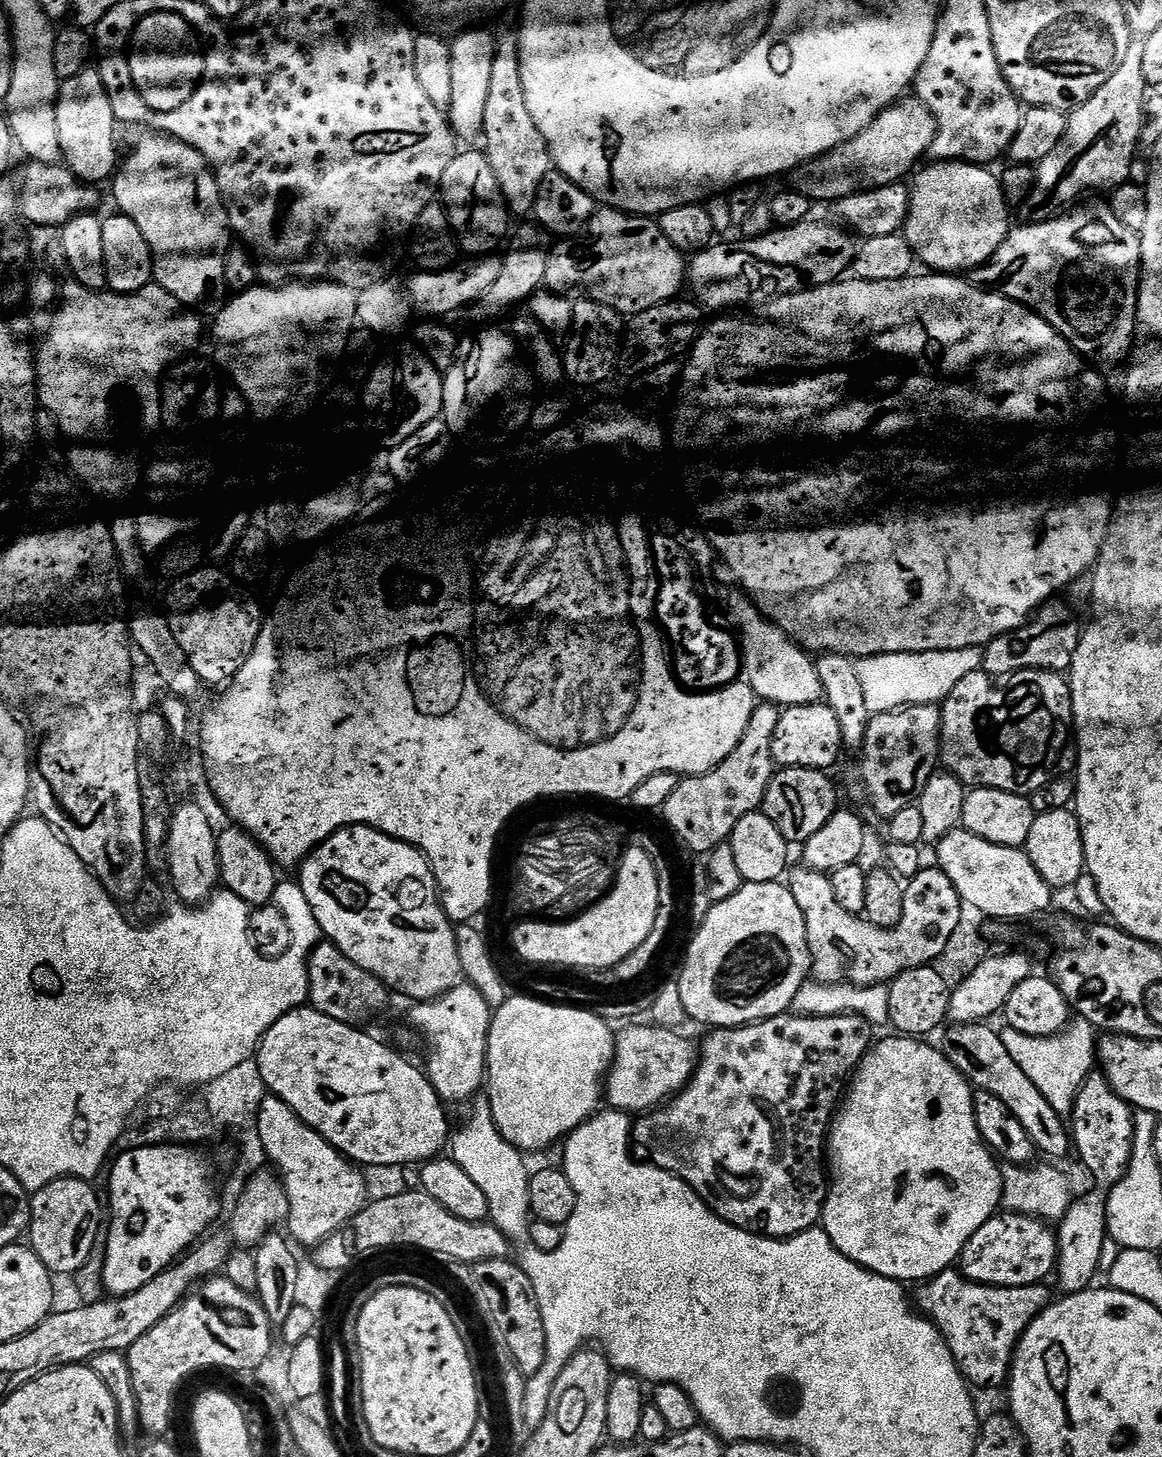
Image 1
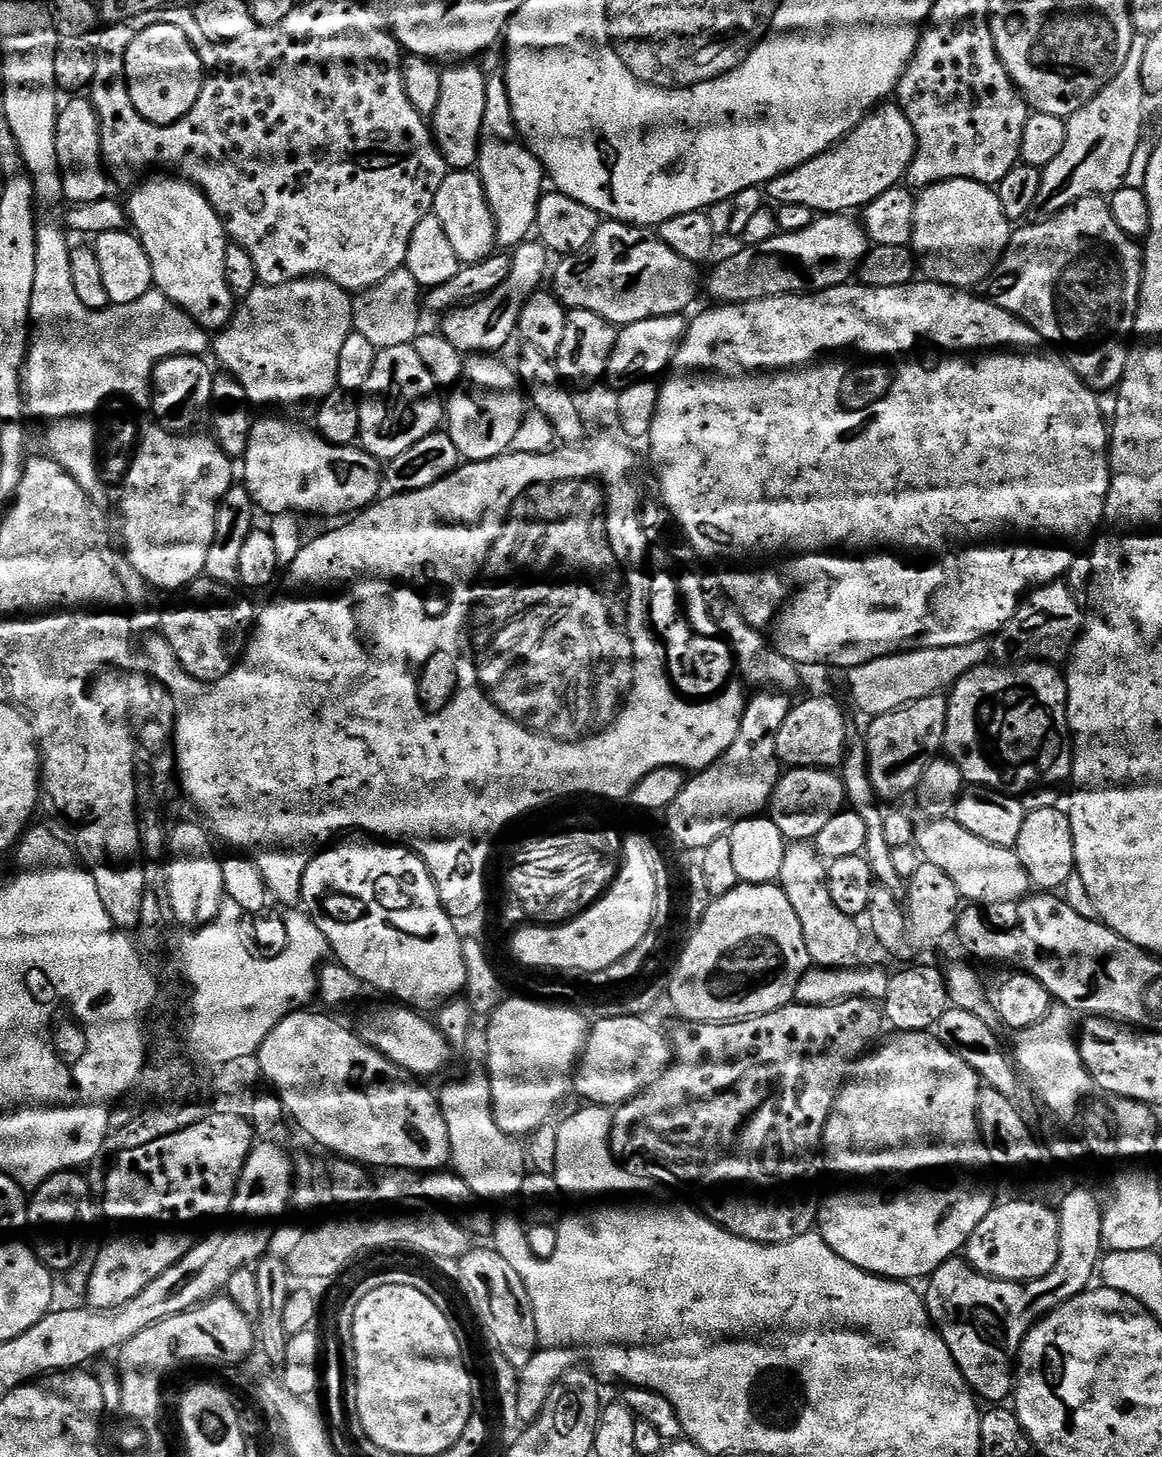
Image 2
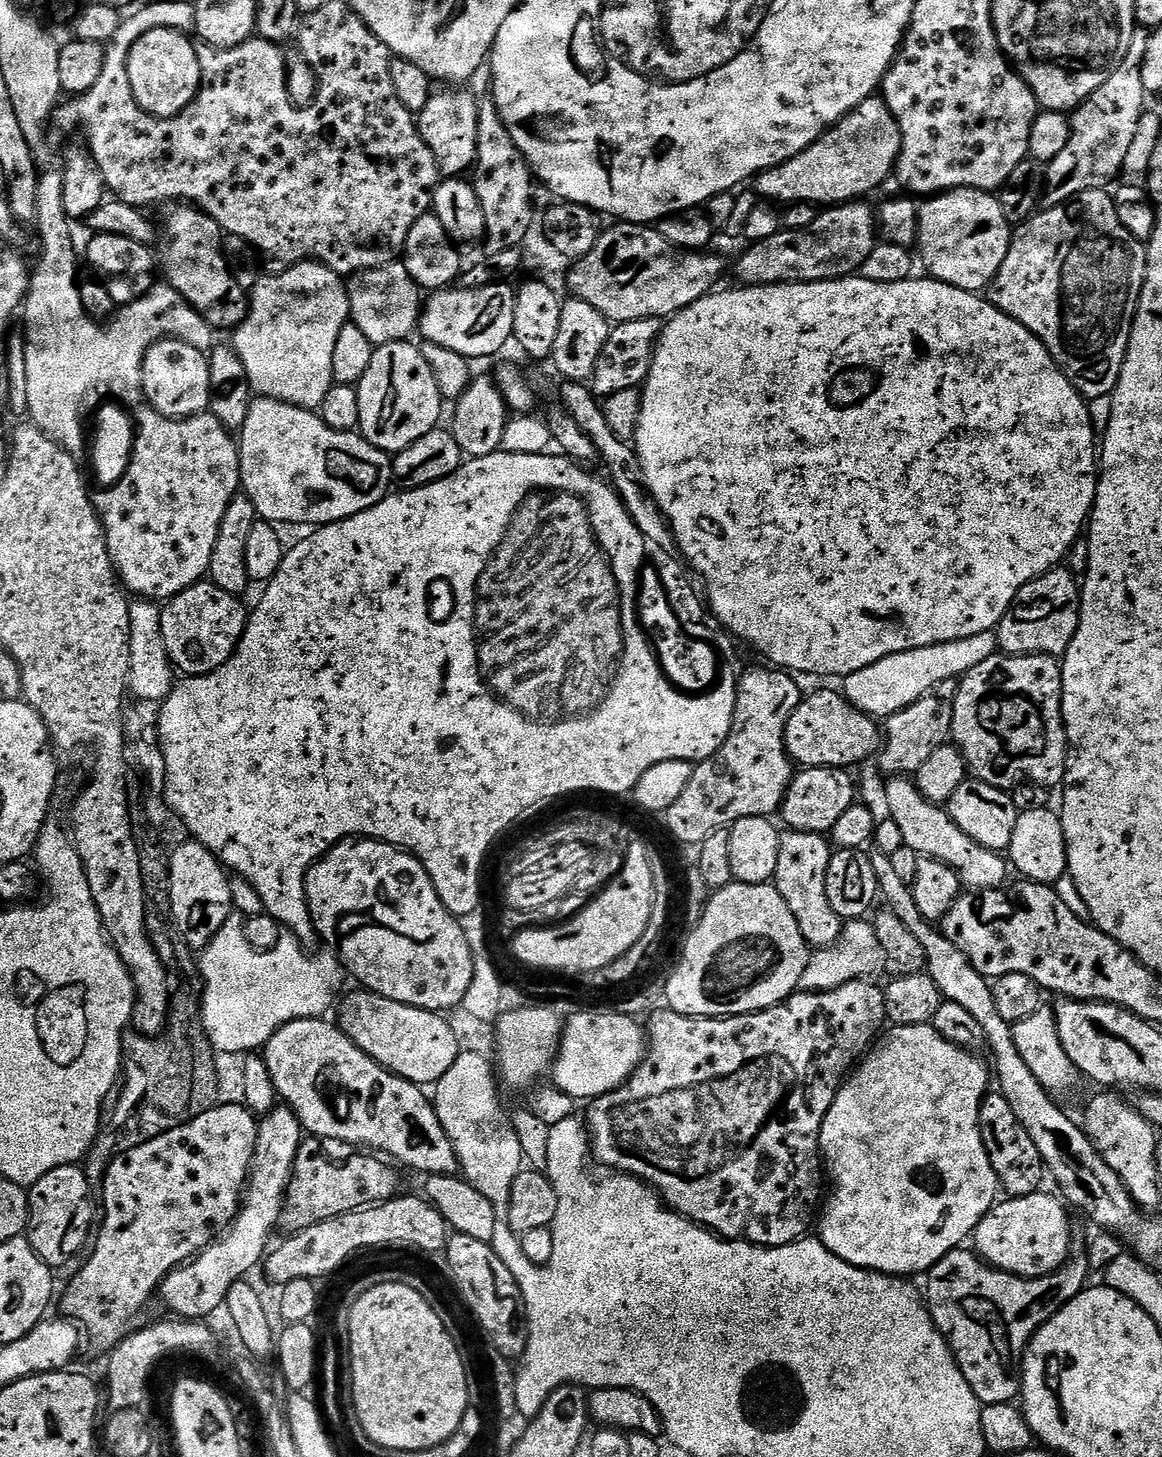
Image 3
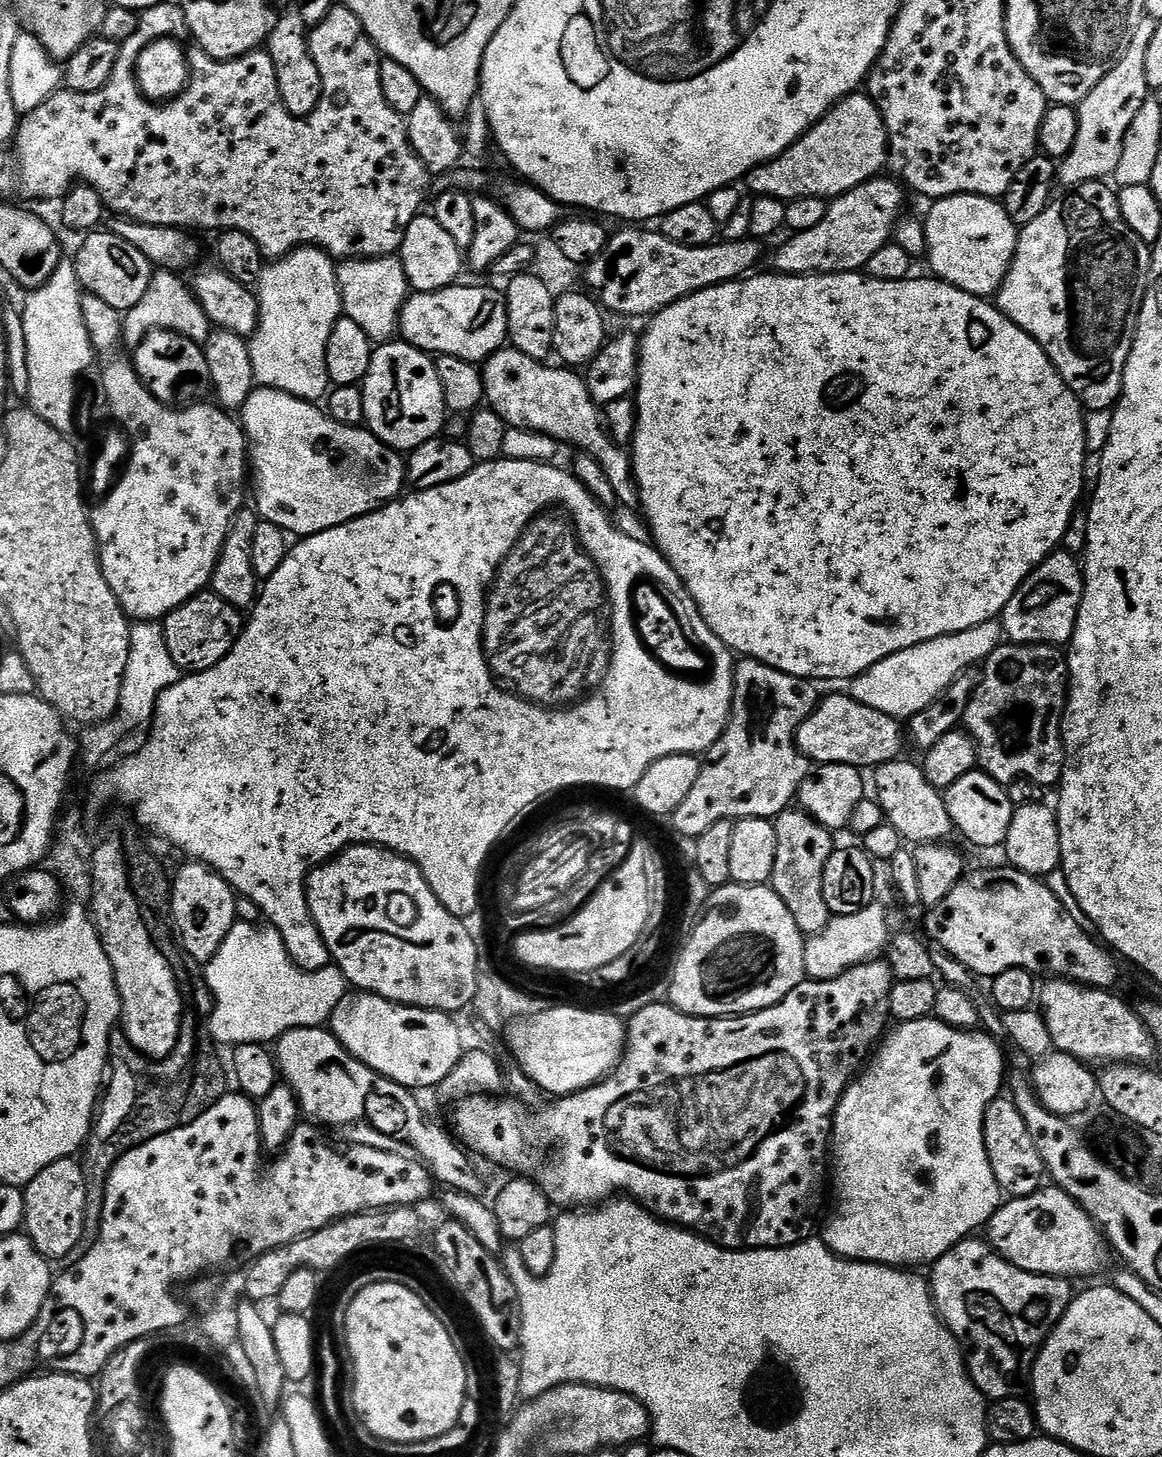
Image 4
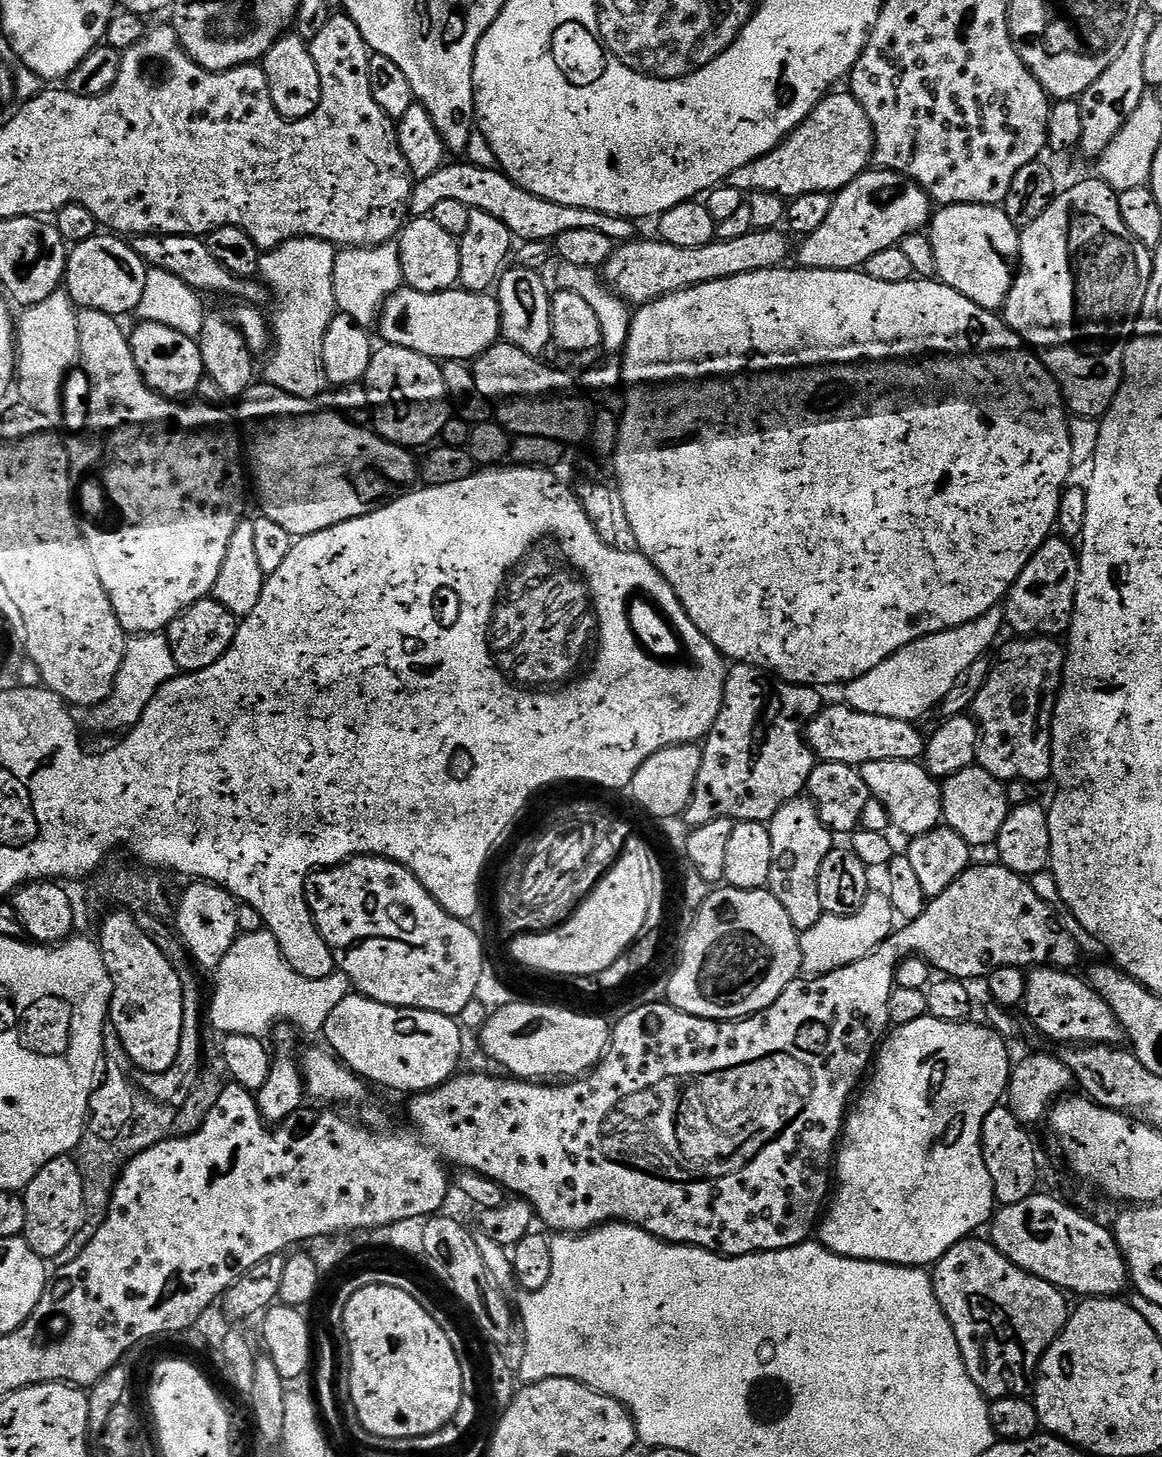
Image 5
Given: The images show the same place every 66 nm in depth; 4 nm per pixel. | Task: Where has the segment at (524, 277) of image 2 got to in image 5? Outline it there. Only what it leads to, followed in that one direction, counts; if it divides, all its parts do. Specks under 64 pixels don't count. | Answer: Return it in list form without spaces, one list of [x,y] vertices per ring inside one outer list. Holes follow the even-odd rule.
[[[403,286],[390,293],[379,310],[378,327],[385,345],[393,344],[428,356],[431,360],[475,361],[501,339],[500,304],[495,295],[449,290],[419,292]]]

